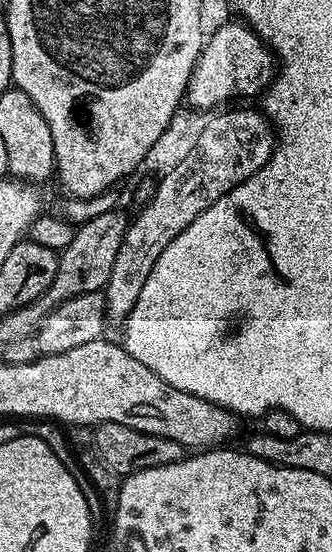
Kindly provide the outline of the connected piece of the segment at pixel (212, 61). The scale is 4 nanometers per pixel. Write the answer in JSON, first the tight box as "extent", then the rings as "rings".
{"extent":[185,22,276,110],"rings":[[[237,22],[238,24],[222,24],[214,33],[209,33],[208,43],[203,47],[202,52],[198,55],[198,61],[194,67],[194,72],[190,76],[190,81],[186,87],[185,103],[191,109],[214,110],[225,100],[230,100],[234,95],[238,96],[254,96],[266,91],[270,83],[274,81],[276,75],[276,57],[265,44],[258,33],[253,32],[249,24],[245,22]]]}

